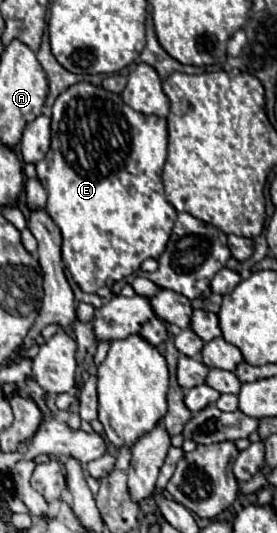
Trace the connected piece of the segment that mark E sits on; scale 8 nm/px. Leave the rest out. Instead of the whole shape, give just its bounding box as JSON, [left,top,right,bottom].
[35,85,177,293]

